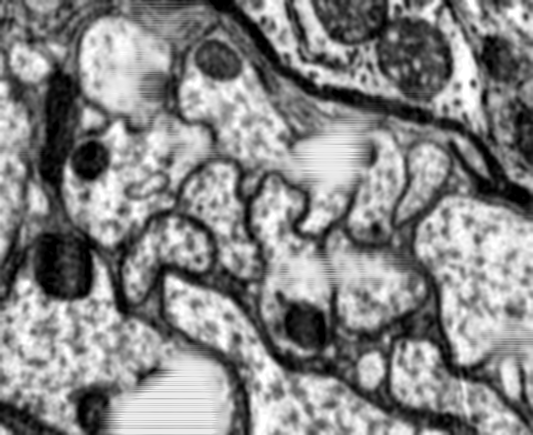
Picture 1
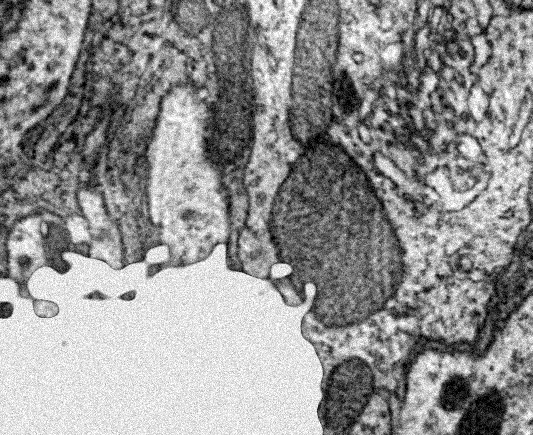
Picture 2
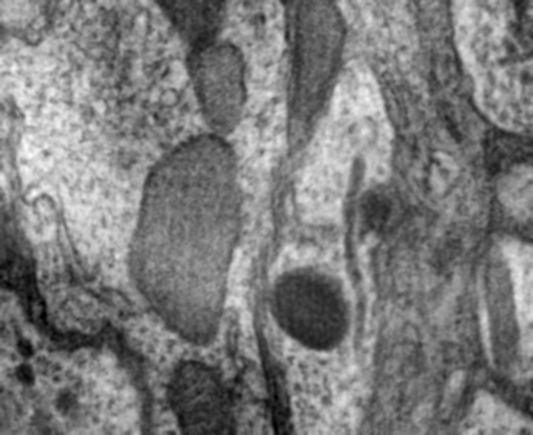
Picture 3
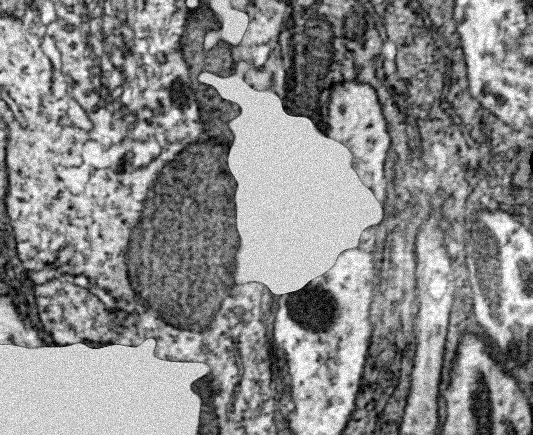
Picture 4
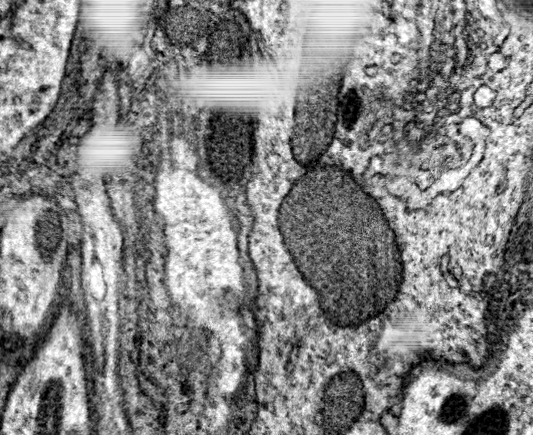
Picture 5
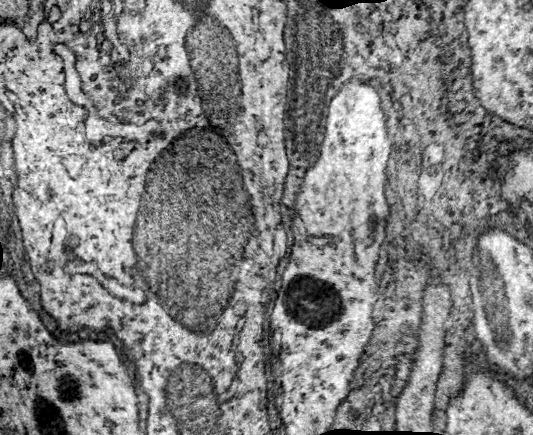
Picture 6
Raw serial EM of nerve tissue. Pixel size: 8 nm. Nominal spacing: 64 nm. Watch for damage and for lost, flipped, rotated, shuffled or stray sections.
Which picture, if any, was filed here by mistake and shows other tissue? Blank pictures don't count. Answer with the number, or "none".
1

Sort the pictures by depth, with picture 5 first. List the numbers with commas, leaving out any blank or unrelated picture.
5, 2, 4, 6, 3

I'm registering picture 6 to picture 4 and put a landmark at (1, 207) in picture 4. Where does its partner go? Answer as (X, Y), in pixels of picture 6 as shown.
(2, 194)

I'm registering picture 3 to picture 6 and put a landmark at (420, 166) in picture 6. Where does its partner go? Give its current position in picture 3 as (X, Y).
(428, 168)

